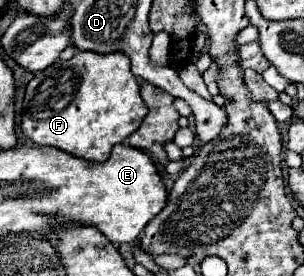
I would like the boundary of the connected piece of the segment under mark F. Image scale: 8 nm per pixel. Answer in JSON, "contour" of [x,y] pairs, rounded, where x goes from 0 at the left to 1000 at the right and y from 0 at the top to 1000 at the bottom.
{"contour":[[[257,188],[230,217],[191,217],[164,246],[118,261],[86,312],[79,391],[72,391],[72,478],[125,529],[178,529],[250,572],[349,587],[375,522],[408,514],[480,420],[487,384],[461,348],[454,297],[428,261],[428,217],[414,203],[322,203],[316,188]]]}

